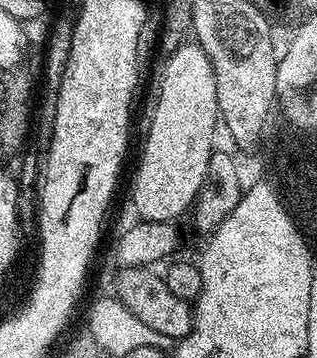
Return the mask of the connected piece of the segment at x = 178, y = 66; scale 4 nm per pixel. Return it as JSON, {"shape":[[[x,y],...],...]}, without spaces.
{"shape":[[[183,43],[162,62],[164,70],[160,73],[156,106],[148,121],[148,138],[132,177],[132,205],[137,218],[175,222],[176,217],[193,208],[207,182],[220,108],[218,87],[214,87],[214,67],[200,45]]]}

